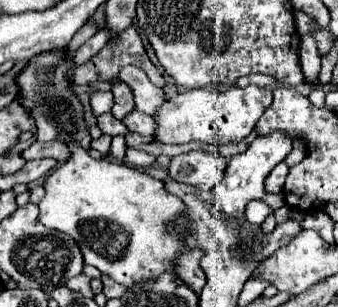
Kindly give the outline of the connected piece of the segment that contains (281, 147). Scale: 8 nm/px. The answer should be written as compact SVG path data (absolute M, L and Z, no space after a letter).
M274 132L274 134L268 134L268 136L258 136L248 146L246 152L234 156L228 162L228 168L226 168L222 182L218 186L214 186L214 190L210 192L212 208L216 212L222 212L224 216L232 216L232 218L242 218L246 214L248 202L252 202L252 200L262 200L262 202L278 208L278 204L280 204L278 198L282 198L282 194L266 192L266 178L274 170L274 166L280 164L286 158L286 154L290 150L292 150L292 138L286 136L286 134Z

